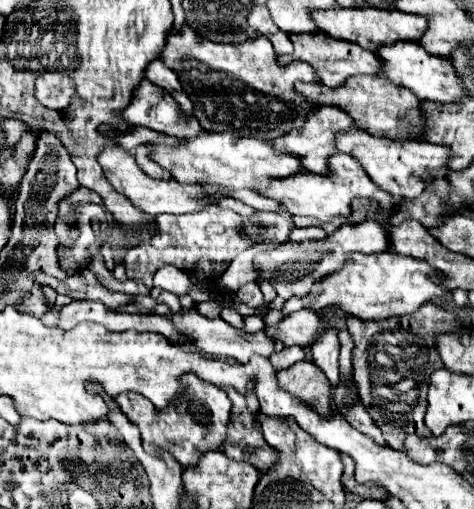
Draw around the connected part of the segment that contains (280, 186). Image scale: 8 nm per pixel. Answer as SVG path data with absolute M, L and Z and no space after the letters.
M336 152L328 158L328 172L326 174L296 172L290 178L272 180L270 186L258 194L262 194L264 198L282 202L290 210L290 214L294 214L294 216L306 216L306 218L312 218L318 222L328 222L332 218L350 218L354 196L372 198L380 204L382 210L392 210L390 194L384 192L382 188L378 188L368 178L368 174L364 174L364 168L354 158L350 158L348 154L342 154L342 152Z

